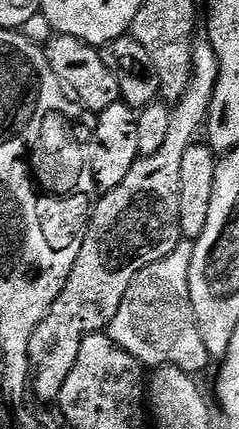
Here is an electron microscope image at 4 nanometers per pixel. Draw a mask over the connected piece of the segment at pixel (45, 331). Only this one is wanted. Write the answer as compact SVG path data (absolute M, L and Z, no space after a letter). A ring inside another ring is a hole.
M194 40L193 63L197 68L187 83L187 91L172 106L171 127L163 147L159 147L155 155L138 157L127 179L123 179L119 187L108 190L102 196L105 198L102 201L100 198L92 206L79 259L75 259L75 267L71 267L71 275L59 299L55 299L31 335L31 393L41 401L56 402L60 398L63 383L67 383L75 359L79 359L82 339L108 330L135 275L151 267L151 263L159 263L159 259L171 255L183 239L179 227L179 171L183 164L183 151L194 145L202 132L217 82L210 70L208 73L201 69L201 65L213 67L217 63L209 40Z

